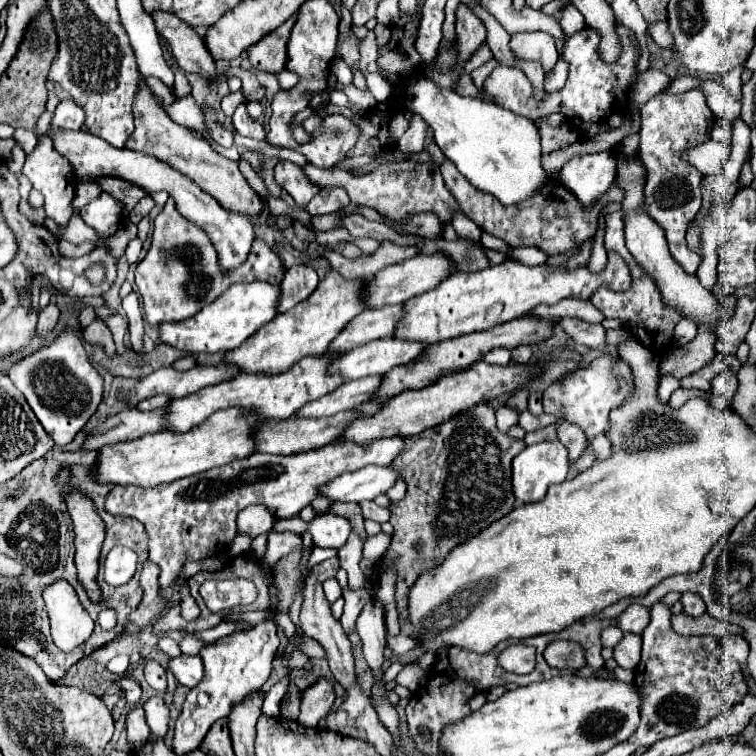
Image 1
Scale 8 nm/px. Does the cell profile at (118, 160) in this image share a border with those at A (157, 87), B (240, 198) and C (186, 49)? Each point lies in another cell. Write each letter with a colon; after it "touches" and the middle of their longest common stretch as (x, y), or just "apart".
A: apart
B: touches (190, 180)
C: apart

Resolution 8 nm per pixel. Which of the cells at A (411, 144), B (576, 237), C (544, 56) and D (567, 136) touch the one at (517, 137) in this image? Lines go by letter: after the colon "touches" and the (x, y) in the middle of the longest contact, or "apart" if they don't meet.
A: touches (422, 118)
B: touches (490, 193)
C: apart
D: touches (539, 136)

